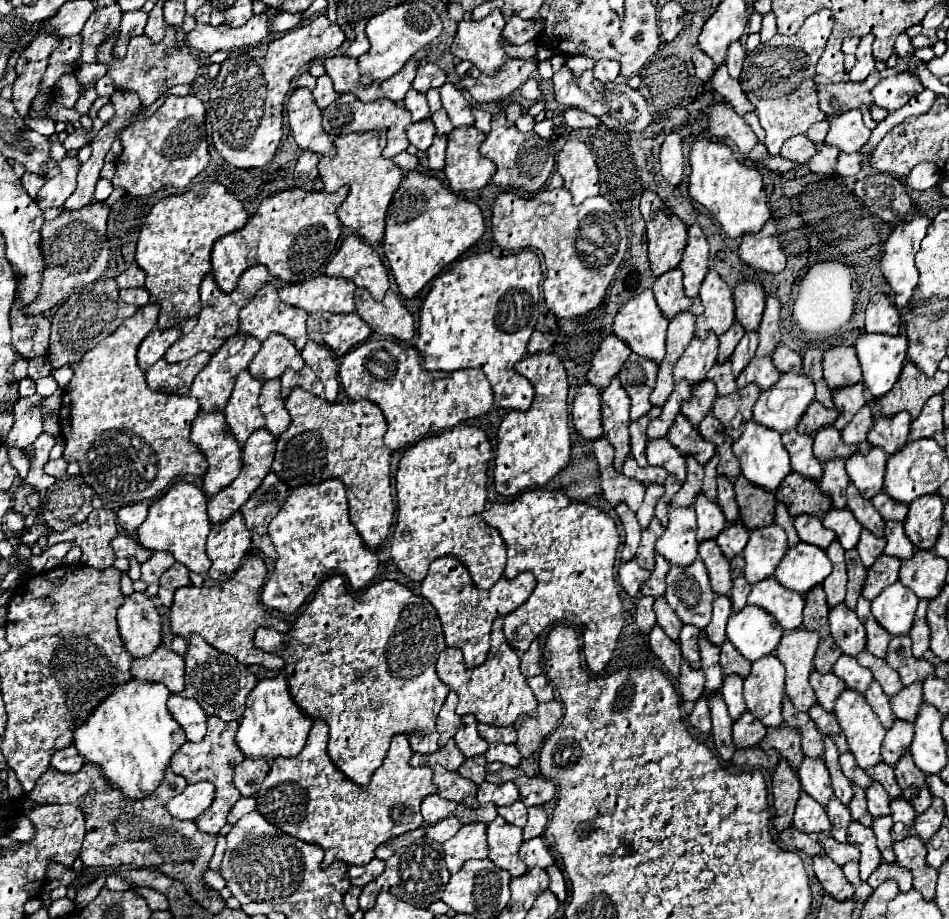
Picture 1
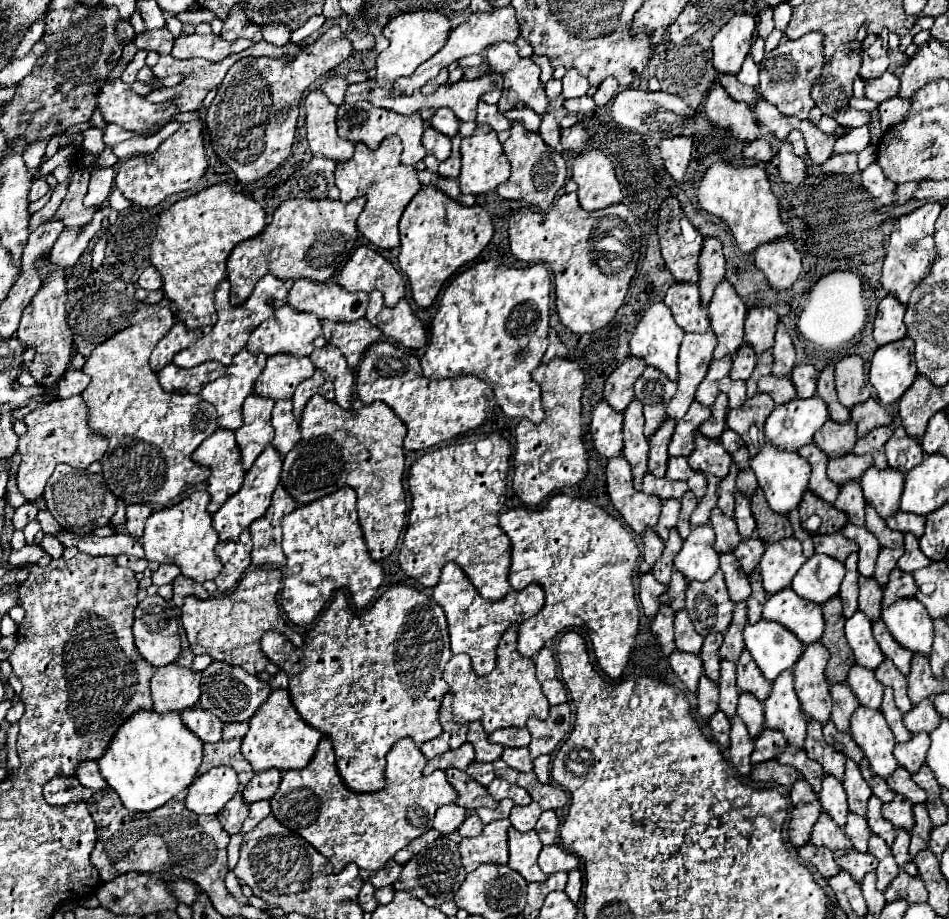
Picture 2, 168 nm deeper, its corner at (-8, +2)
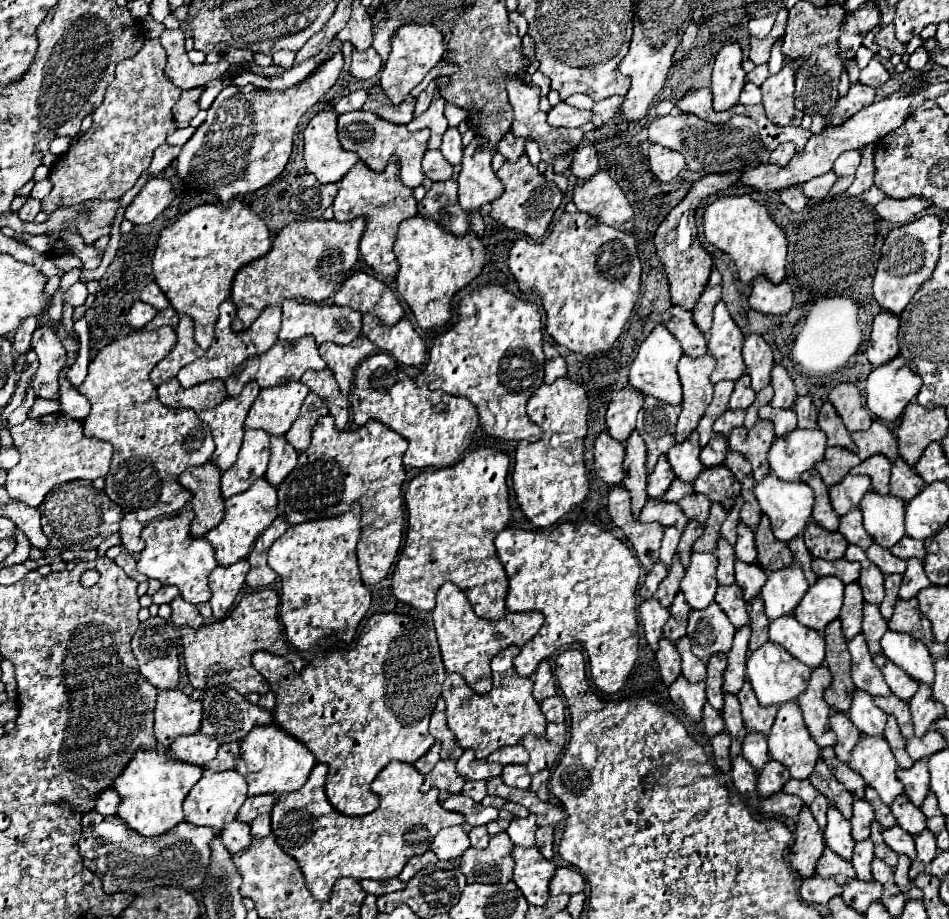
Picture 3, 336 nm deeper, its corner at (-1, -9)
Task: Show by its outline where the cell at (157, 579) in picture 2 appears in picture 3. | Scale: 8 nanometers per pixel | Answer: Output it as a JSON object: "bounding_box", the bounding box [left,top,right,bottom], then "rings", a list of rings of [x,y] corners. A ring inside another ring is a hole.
{"bounding_box":[152,585,180,605],"rings":[[[164,585],[152,599],[156,605],[162,605],[162,603],[170,603],[170,599],[176,599],[180,593],[176,587],[170,587],[170,585]]]}

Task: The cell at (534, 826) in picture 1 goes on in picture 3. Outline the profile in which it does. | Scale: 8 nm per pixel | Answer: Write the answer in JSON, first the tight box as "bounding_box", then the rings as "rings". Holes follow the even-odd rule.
{"bounding_box":[536,827,554,859],"rings":[[[540,827],[536,831],[536,847],[546,859],[552,859],[554,855],[554,827]]]}

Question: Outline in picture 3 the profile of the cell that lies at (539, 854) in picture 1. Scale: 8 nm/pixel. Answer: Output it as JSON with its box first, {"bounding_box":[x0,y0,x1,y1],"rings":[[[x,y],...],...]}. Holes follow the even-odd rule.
{"bounding_box":[550,867,586,895],"rings":[[[558,867],[550,881],[550,895],[582,893],[584,885],[586,885],[586,881],[578,871],[574,871],[570,867]]]}

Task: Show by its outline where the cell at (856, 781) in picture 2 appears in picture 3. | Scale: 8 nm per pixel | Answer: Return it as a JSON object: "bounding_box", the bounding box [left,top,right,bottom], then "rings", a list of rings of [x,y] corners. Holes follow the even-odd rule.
{"bounding_box":[850,797,874,841],"rings":[[[854,797],[854,817],[850,819],[852,823],[852,837],[856,841],[864,841],[870,837],[870,825],[874,821],[874,811],[868,801],[860,801]]]}

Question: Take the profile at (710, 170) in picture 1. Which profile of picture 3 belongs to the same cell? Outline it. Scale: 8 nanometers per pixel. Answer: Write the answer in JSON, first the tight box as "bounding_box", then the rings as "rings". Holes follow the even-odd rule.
{"bounding_box":[704,195,788,285],"rings":[[[750,195],[720,197],[706,207],[704,213],[704,237],[716,249],[728,253],[736,265],[738,279],[750,285],[758,275],[772,283],[782,283],[786,277],[786,249],[788,241],[784,231],[770,219],[766,209]]]}

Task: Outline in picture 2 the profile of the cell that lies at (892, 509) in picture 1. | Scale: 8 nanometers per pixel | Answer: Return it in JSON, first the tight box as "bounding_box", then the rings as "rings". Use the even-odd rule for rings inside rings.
{"bounding_box":[885,510,925,536],"rings":[[[899,510],[899,512],[895,512],[895,516],[889,516],[889,518],[885,520],[885,524],[887,524],[891,530],[911,532],[911,534],[915,534],[915,536],[921,536],[921,534],[923,534],[923,526],[925,526],[925,516]]]}

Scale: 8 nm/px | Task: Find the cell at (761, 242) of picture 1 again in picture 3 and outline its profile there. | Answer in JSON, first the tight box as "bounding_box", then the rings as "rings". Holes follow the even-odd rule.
{"bounding_box":[748,277,792,317],"rings":[[[758,277],[752,285],[752,295],[748,299],[750,307],[764,315],[776,315],[782,317],[792,309],[792,287],[788,281],[774,285],[766,281],[764,277]]]}

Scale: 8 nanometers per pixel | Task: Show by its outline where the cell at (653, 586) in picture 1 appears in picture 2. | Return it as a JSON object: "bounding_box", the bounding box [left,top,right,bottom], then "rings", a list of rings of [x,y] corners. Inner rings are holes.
{"bounding_box":[659,570,687,610],"rings":[[[675,570],[671,576],[671,582],[667,584],[667,592],[663,592],[663,596],[659,598],[673,610],[679,610],[685,604],[685,588],[687,588],[687,580]]]}

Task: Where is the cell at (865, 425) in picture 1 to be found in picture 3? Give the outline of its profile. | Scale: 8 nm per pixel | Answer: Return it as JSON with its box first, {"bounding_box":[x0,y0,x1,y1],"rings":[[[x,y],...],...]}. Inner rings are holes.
{"bounding_box":[852,455,890,495],"rings":[[[874,455],[854,467],[852,475],[868,475],[872,479],[872,491],[880,495],[888,495],[888,479],[890,479],[890,461],[884,455]]]}

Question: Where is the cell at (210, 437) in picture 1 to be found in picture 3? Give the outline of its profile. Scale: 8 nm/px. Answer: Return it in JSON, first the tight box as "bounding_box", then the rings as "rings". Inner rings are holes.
{"bounding_box":[180,463,224,539],"rings":[[[206,463],[200,467],[188,467],[180,475],[180,485],[192,493],[194,519],[190,533],[194,539],[204,537],[224,517],[224,501],[220,493],[220,471],[216,465]]]}

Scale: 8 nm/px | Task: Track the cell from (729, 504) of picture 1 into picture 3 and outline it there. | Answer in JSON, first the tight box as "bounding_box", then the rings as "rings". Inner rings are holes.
{"bounding_box":[736,525,756,563],"rings":[[[738,525],[738,541],[736,541],[736,557],[744,563],[756,563],[756,543],[754,533],[746,525]]]}

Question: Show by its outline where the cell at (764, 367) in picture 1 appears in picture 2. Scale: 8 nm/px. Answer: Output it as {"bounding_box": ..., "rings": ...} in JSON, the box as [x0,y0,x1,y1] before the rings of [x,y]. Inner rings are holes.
{"bounding_box":[757,374,797,404],"rings":[[[773,374],[761,376],[757,386],[759,386],[759,392],[767,392],[775,400],[775,404],[785,404],[797,396],[793,382],[783,380],[783,376],[773,376]]]}

